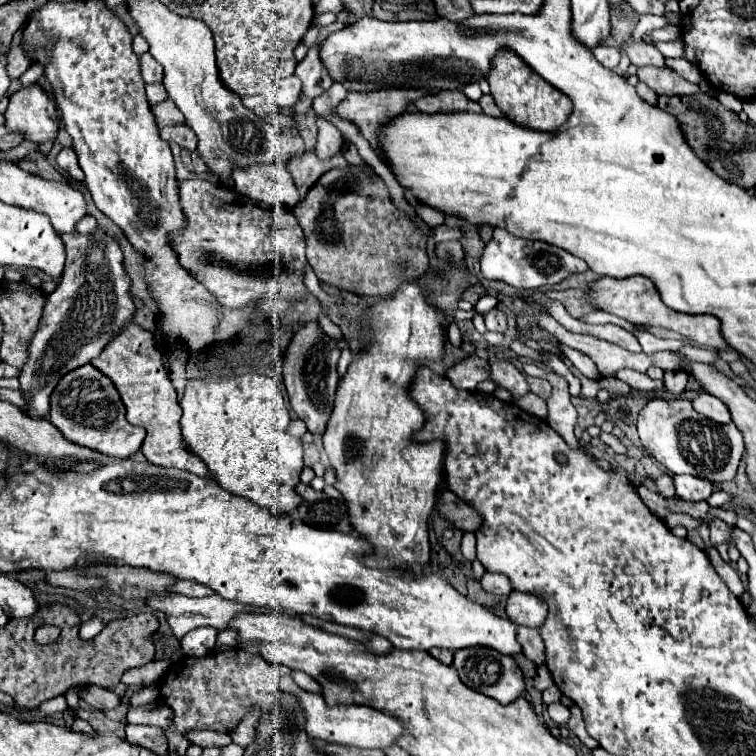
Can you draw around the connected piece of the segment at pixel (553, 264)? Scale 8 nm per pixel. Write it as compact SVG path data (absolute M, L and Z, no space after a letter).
M494 228L494 238L486 244L484 254L480 258L482 274L488 280L500 280L506 282L518 290L536 290L548 284L558 284L570 274L586 272L588 264L570 252L552 246L542 240L526 240L526 238L514 238L504 228Z

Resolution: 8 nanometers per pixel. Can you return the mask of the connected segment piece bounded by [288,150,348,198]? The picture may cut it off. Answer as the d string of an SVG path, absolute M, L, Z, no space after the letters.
M310 150L310 152L302 152L300 156L294 156L290 160L288 162L288 172L290 172L290 176L294 178L294 182L298 186L300 198L304 198L306 192L310 190L310 186L314 186L314 182L322 174L326 174L332 168L342 168L346 164L348 162L346 162L346 158L342 154L334 154L328 160L320 160L316 156L316 150Z

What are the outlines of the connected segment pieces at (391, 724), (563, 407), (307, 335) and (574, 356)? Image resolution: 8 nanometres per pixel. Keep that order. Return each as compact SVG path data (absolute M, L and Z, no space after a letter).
M282 676L278 680L278 686L280 686L280 690L294 690L294 694L298 694L298 698L302 698L302 706L304 706L306 718L308 718L306 732L310 734L310 738L318 738L318 740L338 744L338 746L386 750L386 748L398 744L398 740L404 736L404 728L396 718L392 718L390 714L384 714L380 710L374 710L370 706L328 706L320 694L300 690L290 676Z
M546 374L546 378L552 384L552 396L548 398L546 422L564 438L564 442L570 448L582 450L584 446L578 442L578 438L572 432L572 428L576 426L576 408L570 402L568 382L560 374Z
M318 322L304 324L290 340L290 346L284 356L282 376L284 384L290 396L290 404L296 410L298 418L302 418L308 424L308 430L314 434L324 434L326 424L332 414L332 402L334 392L338 386L338 374L336 364L340 358L340 346L334 338L324 334Z
M562 346L562 350L564 350L564 354L566 354L566 358L586 376L586 378L590 378L590 380L600 380L602 376L600 376L600 372L598 372L598 368L596 368L596 364L592 362L592 358L588 358L586 354L582 354L582 352L578 352L578 350L572 350L572 348L566 348L566 346Z

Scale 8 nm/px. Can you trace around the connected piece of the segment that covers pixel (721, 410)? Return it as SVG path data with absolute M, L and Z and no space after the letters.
M700 392L694 400L694 410L702 416L706 416L708 420L712 422L718 422L718 424L728 424L732 418L730 418L730 410L724 406L722 400L714 398L712 394L706 394L706 392Z

